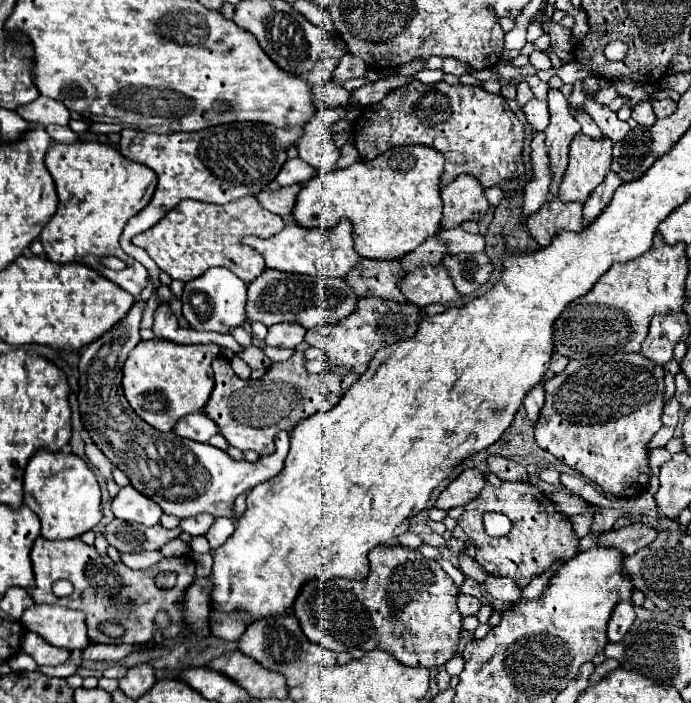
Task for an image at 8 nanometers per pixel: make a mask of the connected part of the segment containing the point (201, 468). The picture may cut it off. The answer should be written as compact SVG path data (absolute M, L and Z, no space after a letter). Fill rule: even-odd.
M137 302L127 314L125 322L109 330L99 342L87 346L79 360L79 410L83 424L87 426L91 440L97 448L131 480L131 486L161 506L165 514L177 518L189 518L201 512L225 518L233 518L233 502L239 494L253 486L271 480L283 470L285 456L289 452L289 434L279 432L275 438L277 452L259 456L257 462L233 460L227 452L193 440L185 440L175 432L159 432L143 422L123 396L121 376L127 354L139 344L139 322L143 302Z

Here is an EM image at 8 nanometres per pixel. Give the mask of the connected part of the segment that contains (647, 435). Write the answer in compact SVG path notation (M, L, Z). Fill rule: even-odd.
M621 352L621 354L613 354L613 356L599 356L599 358L591 356L591 358L585 358L585 360L571 360L563 374L557 374L557 376L553 376L553 378L549 378L545 382L547 398L545 398L545 404L543 404L541 412L539 412L539 420L535 422L535 440L537 440L537 444L543 450L547 450L549 454L553 454L555 458L563 460L573 470L581 472L591 482L599 484L603 492L613 494L613 496L623 496L625 494L625 498L639 496L641 492L647 490L647 484L649 484L649 454L647 454L645 446L657 434L657 430L663 426L663 422L661 422L661 414L663 414L663 406L665 406L665 398L663 398L665 396L665 382L663 382L663 378L665 378L663 366L647 360L643 354L623 354Z

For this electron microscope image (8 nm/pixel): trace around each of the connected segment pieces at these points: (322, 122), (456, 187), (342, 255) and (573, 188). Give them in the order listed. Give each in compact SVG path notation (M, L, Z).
M343 108L319 112L307 126L305 134L295 142L299 158L309 162L319 174L333 172L339 158L339 148L333 144L333 124L339 122Z
M459 176L441 188L443 218L439 228L451 230L461 226L465 220L479 220L487 210L489 202L483 188L471 176Z
M341 220L337 228L331 230L305 230L301 226L295 226L295 222L289 222L281 230L281 234L275 234L275 238L243 238L243 244L259 252L269 270L281 270L289 274L345 278L349 270L359 262L359 256L353 250L351 222L347 220Z
M577 134L571 142L569 168L559 188L561 202L587 202L591 192L605 180L611 166L613 142L591 140Z

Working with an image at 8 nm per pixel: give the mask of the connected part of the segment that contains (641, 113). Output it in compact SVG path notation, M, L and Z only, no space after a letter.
M639 102L633 106L633 112L631 112L631 118L643 126L651 126L657 118L653 114L653 108L649 102Z

